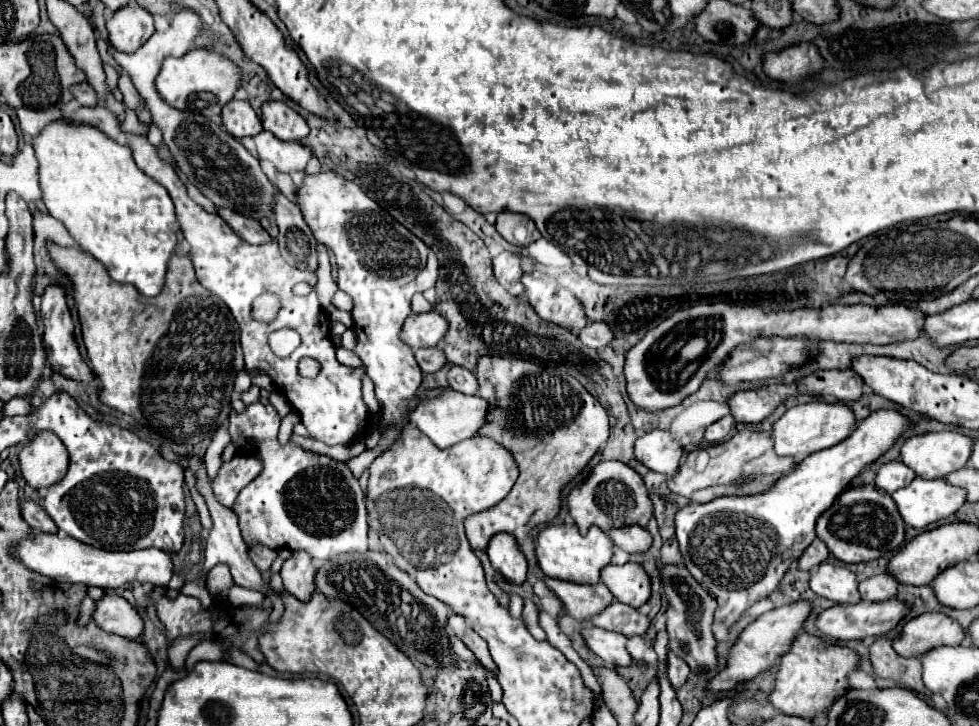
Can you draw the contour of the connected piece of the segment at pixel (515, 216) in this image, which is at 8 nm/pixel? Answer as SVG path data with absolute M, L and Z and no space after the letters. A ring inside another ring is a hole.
M499 213L495 227L503 235L503 239L507 239L513 245L527 247L529 243L541 239L541 233L537 231L535 223L527 215L521 215L521 213ZM519 229L525 231L525 237L523 239L517 235Z

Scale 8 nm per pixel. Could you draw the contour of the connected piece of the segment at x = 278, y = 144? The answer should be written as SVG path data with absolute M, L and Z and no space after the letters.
M261 131L255 139L257 157L271 161L273 167L281 173L301 173L305 171L313 151L299 141L279 141L269 131Z

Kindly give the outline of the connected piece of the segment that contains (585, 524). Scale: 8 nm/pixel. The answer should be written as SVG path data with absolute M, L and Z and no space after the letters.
M619 461L597 463L587 475L587 479L571 489L571 493L567 495L567 507L569 515L581 531L587 531L591 525L597 525L603 531L625 525L645 527L653 515L653 505L641 475Z

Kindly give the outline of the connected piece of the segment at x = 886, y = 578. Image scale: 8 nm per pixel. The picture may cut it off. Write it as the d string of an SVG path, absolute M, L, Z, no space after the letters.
M887 573L873 575L873 577L859 583L861 601L893 599L897 595L897 587L899 587L899 583L895 583L895 579L891 575L887 575Z

